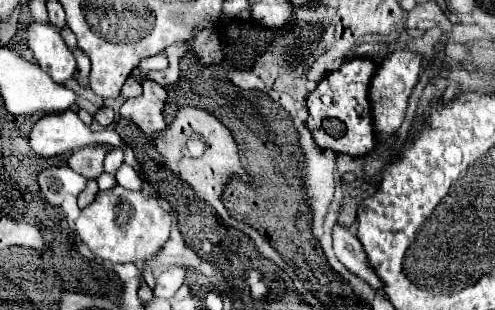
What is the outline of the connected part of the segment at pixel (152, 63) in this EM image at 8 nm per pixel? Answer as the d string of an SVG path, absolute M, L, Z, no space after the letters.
M158 54L158 56L152 56L152 58L144 58L138 68L144 68L144 70L162 70L166 66L168 66L168 58L164 54Z

